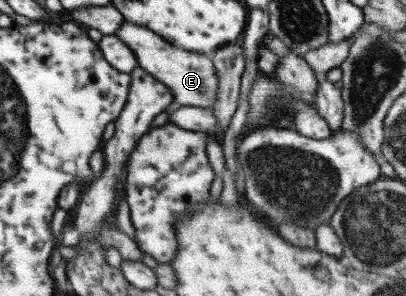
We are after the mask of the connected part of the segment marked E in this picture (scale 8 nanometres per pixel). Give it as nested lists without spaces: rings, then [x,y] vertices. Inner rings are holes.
[[[125,23],[123,29],[116,32],[119,37],[136,56],[138,66],[149,75],[153,75],[157,81],[167,85],[174,98],[177,107],[191,106],[199,108],[211,108],[215,106],[219,94],[219,76],[215,65],[207,55],[201,53],[189,53],[185,49],[173,47],[167,41],[163,41],[159,35],[155,35],[149,29]]]

